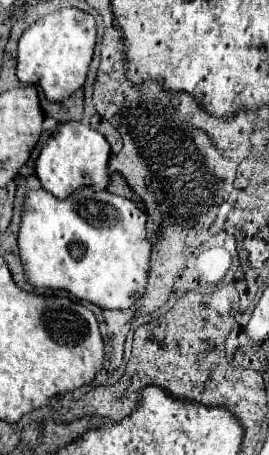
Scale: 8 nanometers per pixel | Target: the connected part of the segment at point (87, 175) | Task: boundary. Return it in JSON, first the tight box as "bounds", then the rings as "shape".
{"bounds":[35,121,111,199],"shape":[[[67,121],[57,125],[55,133],[41,147],[41,153],[35,161],[35,173],[43,189],[59,199],[65,199],[79,187],[91,187],[95,191],[101,191],[107,187],[109,181],[107,173],[109,155],[111,155],[109,143],[99,131],[91,129],[81,121]]]}

